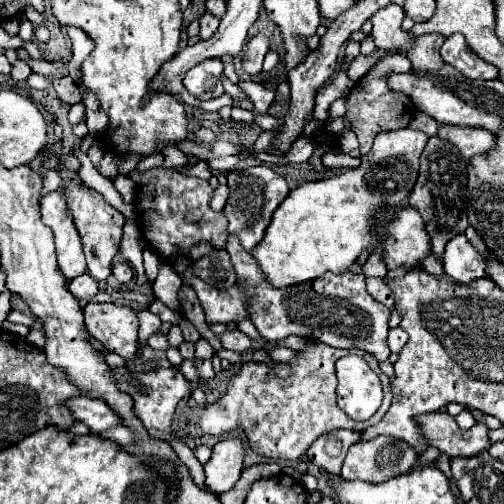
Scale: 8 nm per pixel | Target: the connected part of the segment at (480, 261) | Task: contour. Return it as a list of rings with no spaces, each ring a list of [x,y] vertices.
[[[464,233],[452,237],[442,257],[444,273],[458,283],[468,283],[484,277],[484,257],[470,245]]]

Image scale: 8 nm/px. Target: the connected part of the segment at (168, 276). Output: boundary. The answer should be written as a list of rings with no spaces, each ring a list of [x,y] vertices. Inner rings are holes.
[[[162,261],[162,265],[160,265],[160,271],[158,271],[158,277],[156,277],[156,281],[154,281],[154,285],[152,285],[152,289],[154,289],[154,295],[164,303],[164,305],[168,305],[168,307],[172,307],[174,311],[178,311],[178,289],[180,289],[180,285],[182,285],[182,279],[176,275],[176,271],[166,263],[166,261]]]

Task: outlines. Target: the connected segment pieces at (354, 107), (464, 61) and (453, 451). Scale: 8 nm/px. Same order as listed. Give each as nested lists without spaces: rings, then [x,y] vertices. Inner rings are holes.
[[[392,53],[388,57],[384,57],[380,63],[376,63],[370,73],[366,77],[362,77],[354,87],[352,91],[346,95],[346,119],[350,121],[352,125],[352,131],[356,133],[358,141],[360,141],[360,153],[366,155],[370,149],[372,149],[372,141],[378,133],[384,133],[384,131],[394,131],[394,129],[402,129],[402,127],[408,127],[412,115],[416,113],[416,107],[414,103],[404,95],[404,93],[398,93],[398,91],[392,91],[388,85],[386,85],[386,79],[384,79],[384,73],[390,73],[390,71],[396,71],[396,73],[404,73],[404,71],[410,71],[412,69],[412,63],[406,55],[402,53]]]
[[[462,33],[450,35],[444,41],[444,45],[440,49],[440,57],[444,59],[444,63],[458,69],[464,77],[470,77],[470,79],[496,79],[498,77],[498,69],[492,67],[490,63],[486,63],[484,59],[480,59],[468,47]]]
[[[426,413],[424,417],[416,417],[416,425],[420,425],[422,437],[430,447],[436,447],[448,457],[472,457],[490,447],[486,425],[478,423],[460,433],[454,417],[448,413]]]

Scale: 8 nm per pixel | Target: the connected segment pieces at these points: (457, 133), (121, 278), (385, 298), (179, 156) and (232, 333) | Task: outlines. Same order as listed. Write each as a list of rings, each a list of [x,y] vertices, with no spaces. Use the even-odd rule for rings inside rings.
[[[438,125],[438,137],[444,137],[444,141],[452,141],[466,159],[478,153],[488,153],[494,147],[494,135],[488,133],[488,129]]]
[[[118,261],[118,263],[114,265],[114,277],[116,277],[118,283],[128,283],[128,281],[132,281],[134,271],[132,271],[132,267],[130,267],[128,263]]]
[[[368,277],[368,279],[366,279],[366,289],[368,289],[368,293],[370,293],[376,301],[380,301],[382,305],[386,305],[388,309],[394,307],[394,295],[392,295],[390,287],[382,281],[382,277]]]
[[[169,146],[165,149],[165,160],[162,164],[162,167],[165,168],[176,168],[184,166],[189,161],[189,155],[183,153],[177,147]]]
[[[226,329],[224,333],[220,333],[220,343],[224,349],[230,349],[230,351],[238,351],[238,353],[244,353],[250,349],[250,337],[244,335],[242,331],[238,329]]]

